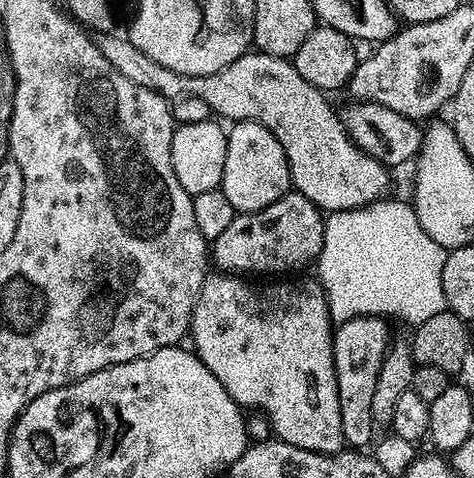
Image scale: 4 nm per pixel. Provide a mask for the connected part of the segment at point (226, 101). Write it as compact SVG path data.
M117 31L101 33L96 43L100 54L104 54L104 58L108 58L108 62L112 62L112 66L116 66L116 70L120 70L124 78L128 78L128 82L136 82L136 86L144 86L144 90L159 92L168 102L189 96L200 98L200 102L208 102L210 111L215 117L226 122L251 120L264 126L264 130L268 130L276 138L276 142L280 142L288 158L293 191L304 194L304 198L308 198L308 202L322 209L323 213L367 208L387 195L386 187L390 184L390 176L386 173L389 172L387 165L381 164L379 160L364 154L364 150L356 147L350 135L346 133L343 119L339 113L338 116L334 113L333 106L326 101L329 100L327 93L312 86L312 82L304 82L304 78L300 78L300 74L287 57L247 50L243 56L236 58L236 62L228 62L224 70L216 70L216 74L189 76L176 74L176 70L168 70L168 66L160 66L160 62L148 58L144 50L136 50L134 43L125 35L118 35Z

